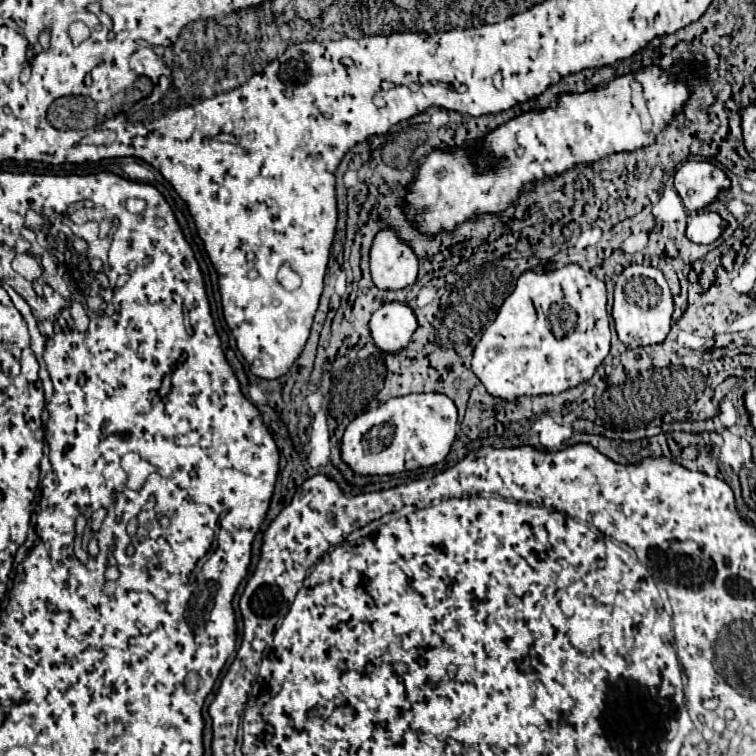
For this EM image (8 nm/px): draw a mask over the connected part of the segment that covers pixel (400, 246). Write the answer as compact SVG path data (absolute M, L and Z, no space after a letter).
M380 230L370 250L372 282L380 290L400 290L412 286L418 274L414 252L396 236L394 230Z

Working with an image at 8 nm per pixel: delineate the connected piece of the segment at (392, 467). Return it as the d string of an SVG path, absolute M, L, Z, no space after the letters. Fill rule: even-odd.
M408 394L400 398L390 398L386 404L380 404L374 410L356 416L344 430L340 444L340 460L352 468L356 476L384 476L398 474L402 470L414 470L424 466L434 466L446 458L450 446L456 438L458 412L454 402L442 394Z

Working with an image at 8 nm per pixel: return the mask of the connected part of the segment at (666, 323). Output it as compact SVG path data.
M632 264L624 268L624 272L616 282L612 308L612 317L620 342L624 342L628 348L652 346L664 342L670 332L672 312L674 312L674 302L662 272L640 264Z

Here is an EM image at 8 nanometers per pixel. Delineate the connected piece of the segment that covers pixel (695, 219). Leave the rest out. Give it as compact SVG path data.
M698 212L688 218L686 236L696 244L712 244L726 228L726 220L716 212Z

